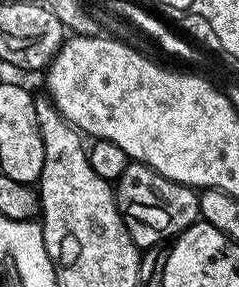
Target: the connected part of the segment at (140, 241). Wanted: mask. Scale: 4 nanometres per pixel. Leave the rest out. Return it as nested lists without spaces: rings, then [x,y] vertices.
[[[130,161],[127,169],[123,169],[123,177],[115,181],[115,194],[123,225],[127,225],[131,241],[135,241],[135,245],[142,249],[172,240],[174,235],[183,233],[198,222],[201,213],[201,201],[194,188],[163,177],[163,173],[151,169],[146,163]]]

